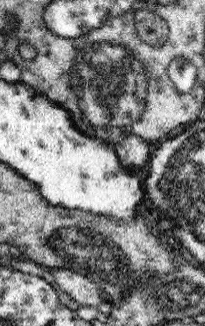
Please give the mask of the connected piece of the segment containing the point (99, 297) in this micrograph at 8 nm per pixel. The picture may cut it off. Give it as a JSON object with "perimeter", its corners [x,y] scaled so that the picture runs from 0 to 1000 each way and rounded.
{"perimeter":[[[259,822],[249,825],[268,868],[317,893],[356,923],[395,939],[473,939],[507,917],[507,902],[454,859],[390,837]]]}

